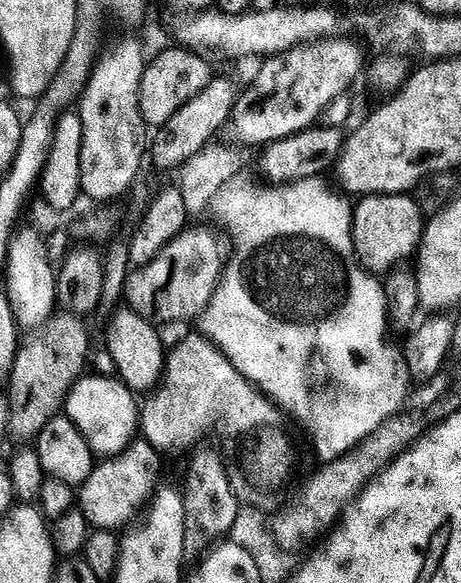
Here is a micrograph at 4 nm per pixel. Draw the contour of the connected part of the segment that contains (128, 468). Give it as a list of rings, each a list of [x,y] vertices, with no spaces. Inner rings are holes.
[[[147,441],[133,442],[121,455],[105,458],[92,468],[92,476],[78,491],[78,507],[93,528],[119,532],[156,495],[161,452]]]

